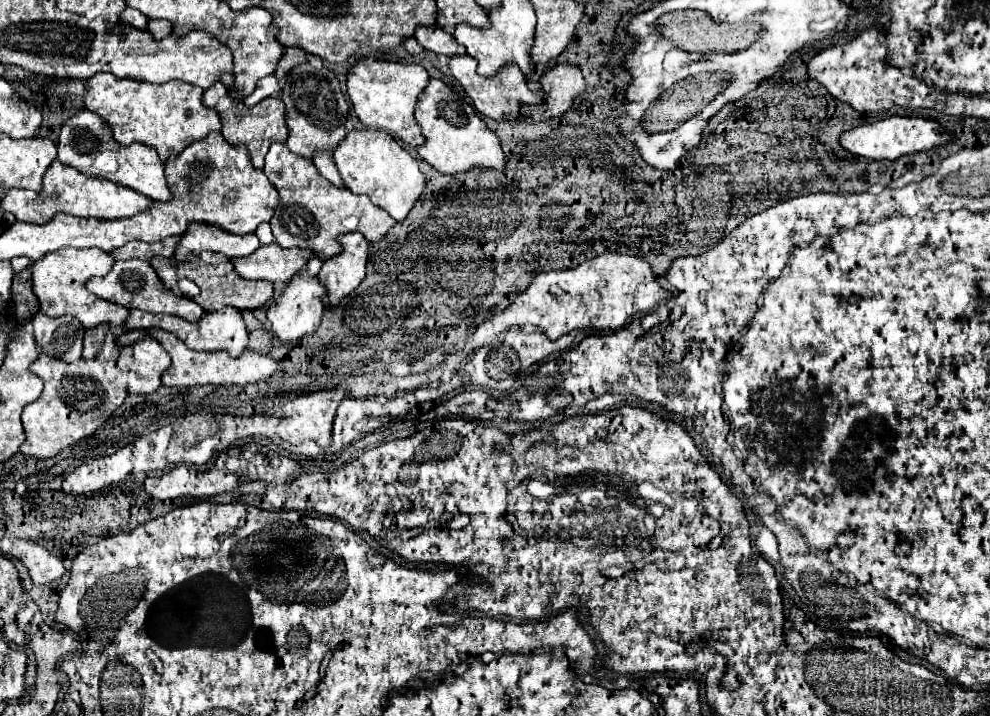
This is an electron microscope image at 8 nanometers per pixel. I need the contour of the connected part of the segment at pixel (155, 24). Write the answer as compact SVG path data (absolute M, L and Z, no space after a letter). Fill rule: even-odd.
M149 19L147 21L147 31L151 35L155 35L155 41L157 41L157 39L163 39L171 33L171 23L165 21L165 19Z

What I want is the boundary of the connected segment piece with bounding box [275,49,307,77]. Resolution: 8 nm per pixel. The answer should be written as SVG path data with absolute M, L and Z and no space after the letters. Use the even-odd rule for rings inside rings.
M285 49L283 57L279 59L279 65L277 65L275 75L283 77L283 75L285 75L287 71L291 71L291 69L293 69L297 63L305 61L305 57L307 57L307 53L305 53L303 49Z

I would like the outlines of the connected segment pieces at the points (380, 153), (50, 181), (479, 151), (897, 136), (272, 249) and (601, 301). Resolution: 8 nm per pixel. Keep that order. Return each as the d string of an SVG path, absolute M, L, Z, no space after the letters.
M379 129L349 131L339 147L335 147L333 161L349 191L369 195L371 203L383 207L395 221L403 221L407 217L425 187L425 177L419 171L417 161L389 133Z
M59 159L49 167L49 171L43 175L43 189L39 193L27 193L27 191L7 191L1 209L15 215L17 221L25 223L47 223L55 213L69 213L77 217L97 217L97 219L121 219L131 217L139 211L145 211L151 205L151 199L127 189L123 185L115 185L107 179L91 177L87 173L79 173L79 169L63 165Z
M431 79L427 83L427 89L419 95L415 107L415 119L425 137L425 143L417 147L417 153L439 173L457 175L473 167L503 169L505 155L497 135L487 129L487 125L479 119L469 101L455 93L451 87L447 87L443 81Z
M887 117L887 119L879 119L875 123L869 125L859 125L853 127L849 131L845 131L841 135L841 147L847 149L849 153L867 157L867 159L897 159L901 155L909 155L909 153L919 153L937 145L943 145L951 139L949 133L943 131L943 127L933 121L933 119L923 119L923 117Z
M271 243L271 245L261 245L255 253L247 257L233 257L231 263L235 271L245 279L287 283L297 271L305 267L305 263L311 257L313 253L309 249L299 249L299 247L283 249L277 243Z
M603 253L571 269L539 273L519 295L521 297L517 297L517 301L505 309L509 315L509 327L535 325L541 327L553 341L571 329L581 327L617 331L633 315L641 318L645 311L647 315L655 310L659 302L672 297L669 290L663 289L655 281L647 261L621 253Z

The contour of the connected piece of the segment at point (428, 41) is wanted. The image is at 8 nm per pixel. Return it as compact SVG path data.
M437 25L435 27L419 27L415 29L415 39L427 49L427 51L433 51L437 55L461 55L465 53L463 45L459 45L455 41L455 37L443 29L439 29Z

